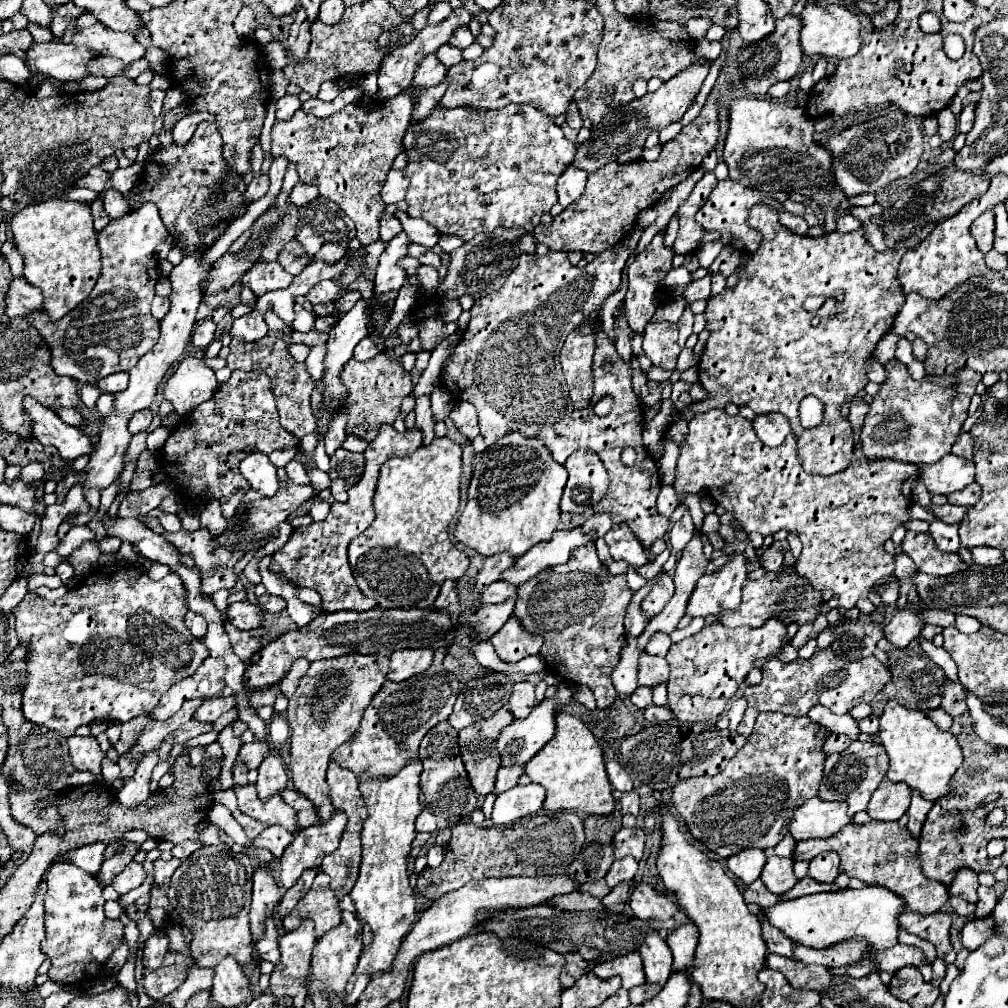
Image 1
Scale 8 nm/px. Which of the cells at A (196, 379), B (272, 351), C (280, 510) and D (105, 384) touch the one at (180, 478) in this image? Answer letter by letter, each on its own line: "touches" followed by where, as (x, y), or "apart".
A: touches (201, 402)
B: touches (273, 397)
C: touches (239, 504)
D: apart

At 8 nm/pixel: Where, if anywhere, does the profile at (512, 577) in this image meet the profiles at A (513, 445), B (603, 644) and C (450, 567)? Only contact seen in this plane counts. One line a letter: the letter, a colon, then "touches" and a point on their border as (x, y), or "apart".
A: touches (536, 544)
B: touches (555, 565)
C: apart

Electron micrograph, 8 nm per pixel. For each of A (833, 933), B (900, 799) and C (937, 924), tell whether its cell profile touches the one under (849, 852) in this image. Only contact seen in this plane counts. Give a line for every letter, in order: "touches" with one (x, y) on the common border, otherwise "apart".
A: touches (891, 891)
B: touches (884, 821)
C: touches (921, 913)

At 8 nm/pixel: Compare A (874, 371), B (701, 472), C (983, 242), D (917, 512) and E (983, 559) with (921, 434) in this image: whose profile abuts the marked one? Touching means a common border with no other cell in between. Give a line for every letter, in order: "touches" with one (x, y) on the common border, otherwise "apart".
A: touches (886, 375)
B: touches (879, 458)
C: apart
D: apart
E: apart

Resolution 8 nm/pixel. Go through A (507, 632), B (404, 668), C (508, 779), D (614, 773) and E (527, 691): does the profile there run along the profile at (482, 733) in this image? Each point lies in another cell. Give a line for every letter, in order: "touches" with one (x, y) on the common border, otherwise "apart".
A: apart
B: apart
C: touches (495, 778)
D: apart
E: touches (511, 711)

